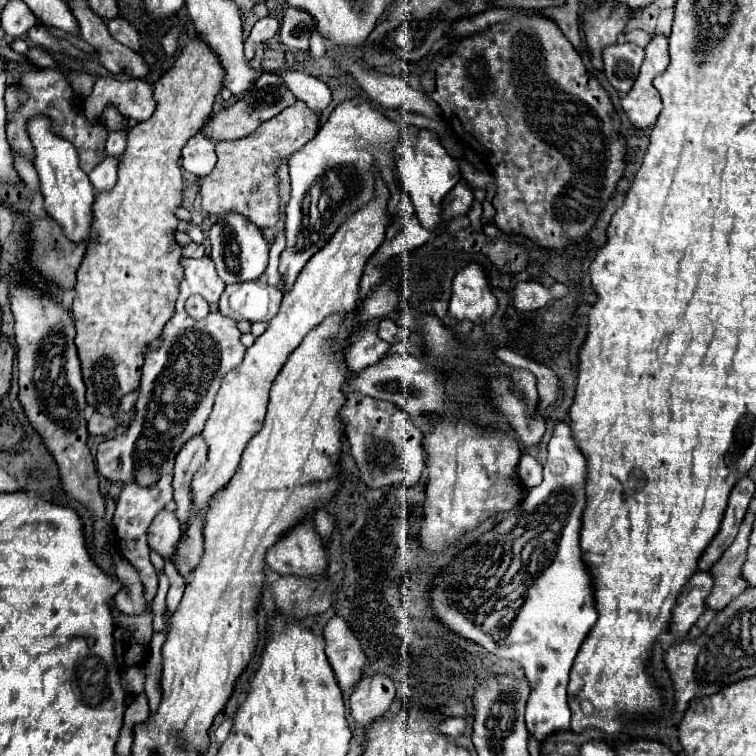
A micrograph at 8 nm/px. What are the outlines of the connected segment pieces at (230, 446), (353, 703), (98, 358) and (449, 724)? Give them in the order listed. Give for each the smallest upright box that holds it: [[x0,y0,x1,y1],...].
[[174,177,390,577],[350,677,396,727],[72,37,222,415],[439,717,466,738]]

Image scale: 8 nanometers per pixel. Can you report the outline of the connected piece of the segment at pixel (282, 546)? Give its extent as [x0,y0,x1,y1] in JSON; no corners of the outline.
[266,523,328,579]

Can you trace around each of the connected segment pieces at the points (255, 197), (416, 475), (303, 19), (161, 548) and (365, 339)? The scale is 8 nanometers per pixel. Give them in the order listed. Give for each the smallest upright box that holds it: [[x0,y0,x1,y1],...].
[[200,99,320,229],[342,393,426,489],[280,7,316,51],[148,509,182,559],[344,327,390,373]]

